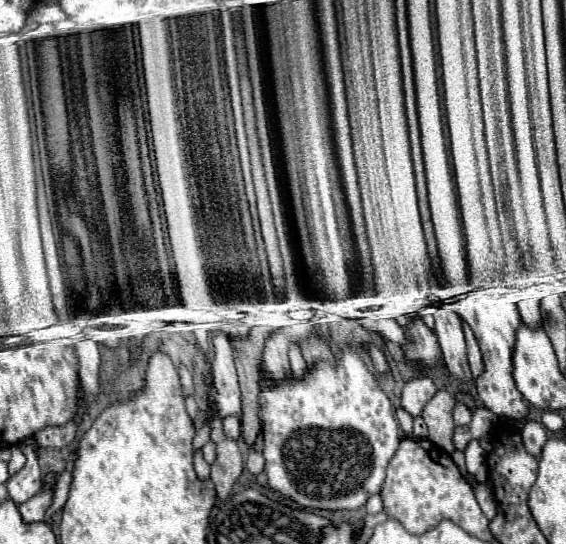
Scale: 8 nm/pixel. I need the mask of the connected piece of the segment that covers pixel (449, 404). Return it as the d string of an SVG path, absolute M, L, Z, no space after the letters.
M440 390L426 406L422 412L422 418L430 430L428 440L446 450L448 454L454 452L452 446L452 432L454 432L454 420L452 420L452 408L454 408L454 398L446 392Z

